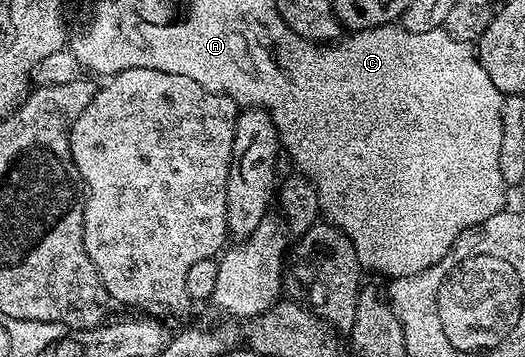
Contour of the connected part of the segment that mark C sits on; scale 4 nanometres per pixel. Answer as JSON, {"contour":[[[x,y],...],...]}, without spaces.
{"contour":[[[281,21],[277,24],[277,43],[269,43],[269,51],[273,51],[273,63],[245,63],[245,100],[241,102],[240,106],[242,108],[264,107],[269,112],[277,130],[277,136],[281,139],[284,154],[289,154],[290,161],[297,166],[294,168],[300,174],[306,175],[313,182],[313,188],[317,191],[317,206],[320,214],[348,237],[357,254],[357,262],[361,264],[362,268],[369,270],[370,267],[371,270],[378,271],[381,275],[389,275],[388,277],[414,275],[423,269],[427,269],[435,261],[442,259],[449,252],[449,246],[467,229],[471,229],[475,225],[487,221],[487,217],[499,213],[506,206],[505,194],[507,194],[507,188],[503,177],[499,173],[499,165],[497,164],[497,150],[499,149],[499,137],[501,136],[501,100],[503,98],[503,91],[500,91],[493,84],[493,79],[489,76],[488,69],[477,60],[477,55],[473,52],[474,48],[470,44],[455,41],[443,29],[432,31],[431,33],[407,33],[400,25],[369,25],[364,29],[354,30],[352,33],[354,35],[346,34],[336,45],[318,45],[309,43],[306,39],[301,39],[291,28]]]}

